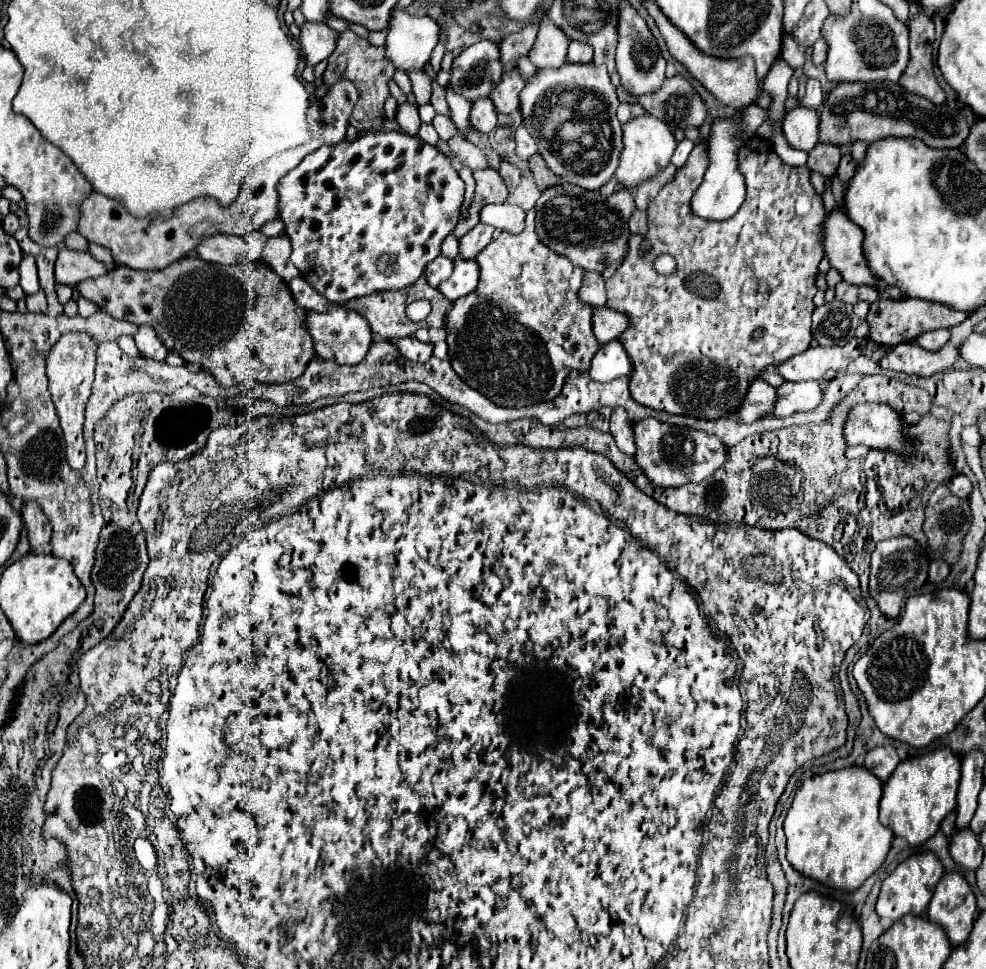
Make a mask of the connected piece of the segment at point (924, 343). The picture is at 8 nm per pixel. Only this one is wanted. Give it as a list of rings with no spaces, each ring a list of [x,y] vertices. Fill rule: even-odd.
[[[942,328],[942,330],[934,330],[934,332],[926,332],[922,336],[918,336],[914,342],[920,344],[922,348],[926,350],[940,350],[946,342],[950,340],[950,330],[948,328]]]

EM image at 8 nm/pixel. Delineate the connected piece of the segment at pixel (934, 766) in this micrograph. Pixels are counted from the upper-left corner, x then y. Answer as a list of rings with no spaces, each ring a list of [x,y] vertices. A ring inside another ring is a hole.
[[[940,748],[930,754],[900,762],[890,780],[884,784],[884,796],[880,800],[882,824],[890,826],[890,830],[904,838],[910,846],[924,844],[938,832],[946,814],[956,808],[958,780],[960,760],[950,748]]]

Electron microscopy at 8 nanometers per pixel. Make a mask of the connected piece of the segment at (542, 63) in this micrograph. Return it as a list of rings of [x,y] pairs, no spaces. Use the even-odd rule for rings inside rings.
[[[544,18],[540,24],[538,38],[530,50],[530,60],[536,68],[558,68],[562,60],[566,60],[566,48],[568,48],[568,36],[562,28],[558,28],[552,20]]]

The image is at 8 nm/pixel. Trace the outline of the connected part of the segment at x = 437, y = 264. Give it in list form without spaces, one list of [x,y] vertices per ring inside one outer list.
[[[440,254],[440,256],[436,256],[436,258],[426,266],[424,276],[426,276],[426,280],[428,280],[428,284],[430,284],[432,288],[438,288],[438,284],[450,276],[452,268],[454,268],[454,266],[452,266],[452,260],[448,260],[446,256]]]

